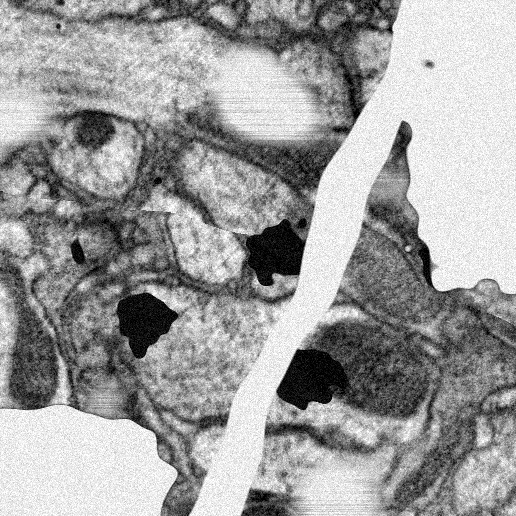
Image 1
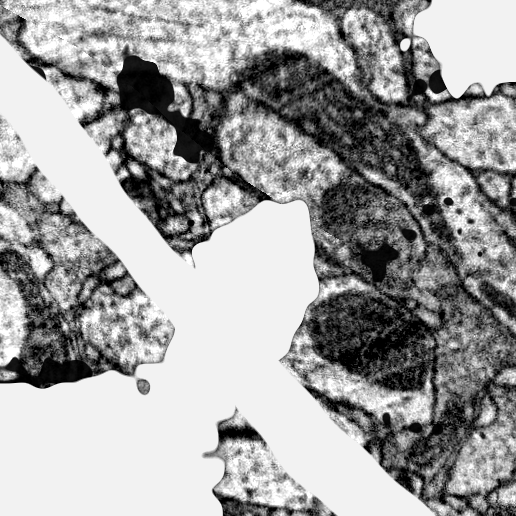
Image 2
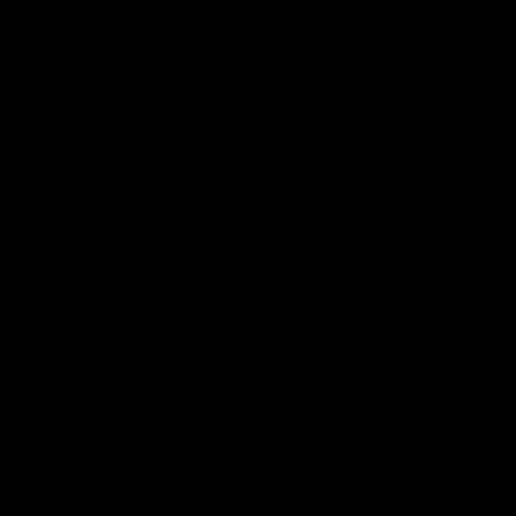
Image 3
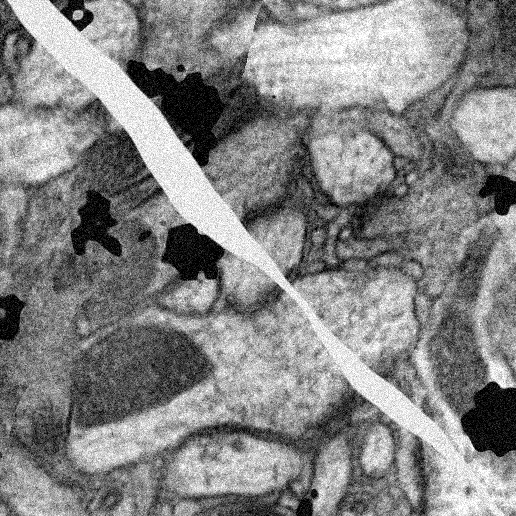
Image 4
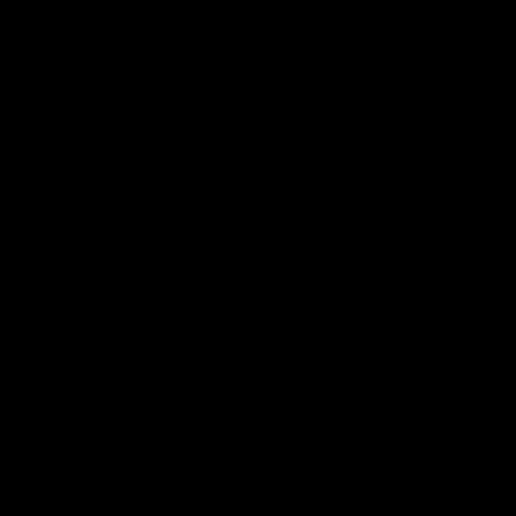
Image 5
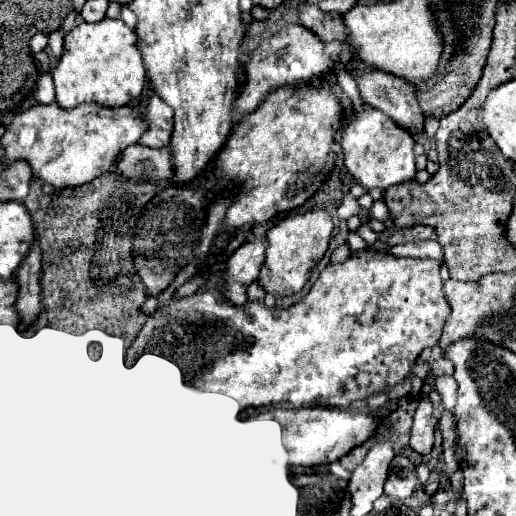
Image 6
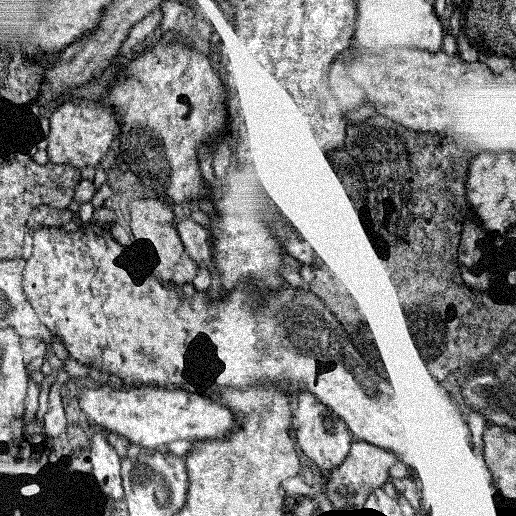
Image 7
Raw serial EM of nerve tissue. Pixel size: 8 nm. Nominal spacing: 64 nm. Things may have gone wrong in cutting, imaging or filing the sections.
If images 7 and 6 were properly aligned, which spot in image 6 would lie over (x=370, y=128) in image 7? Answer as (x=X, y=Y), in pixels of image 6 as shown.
(x=136, y=177)

